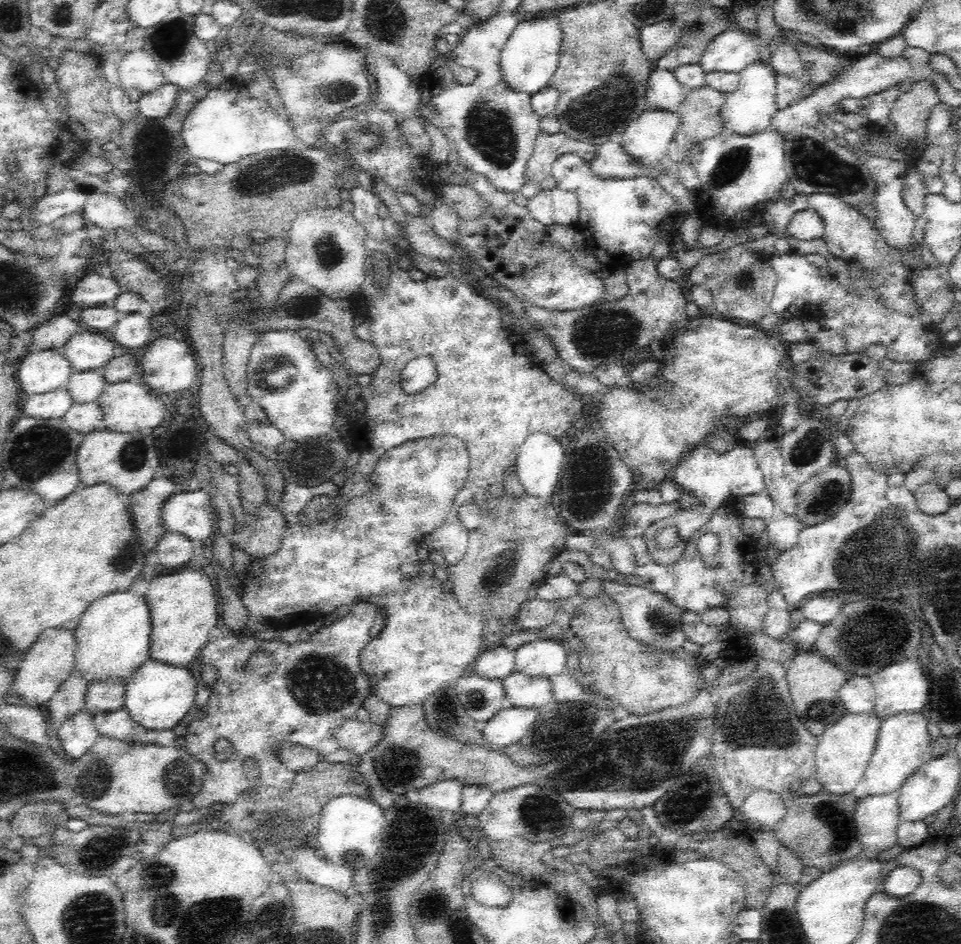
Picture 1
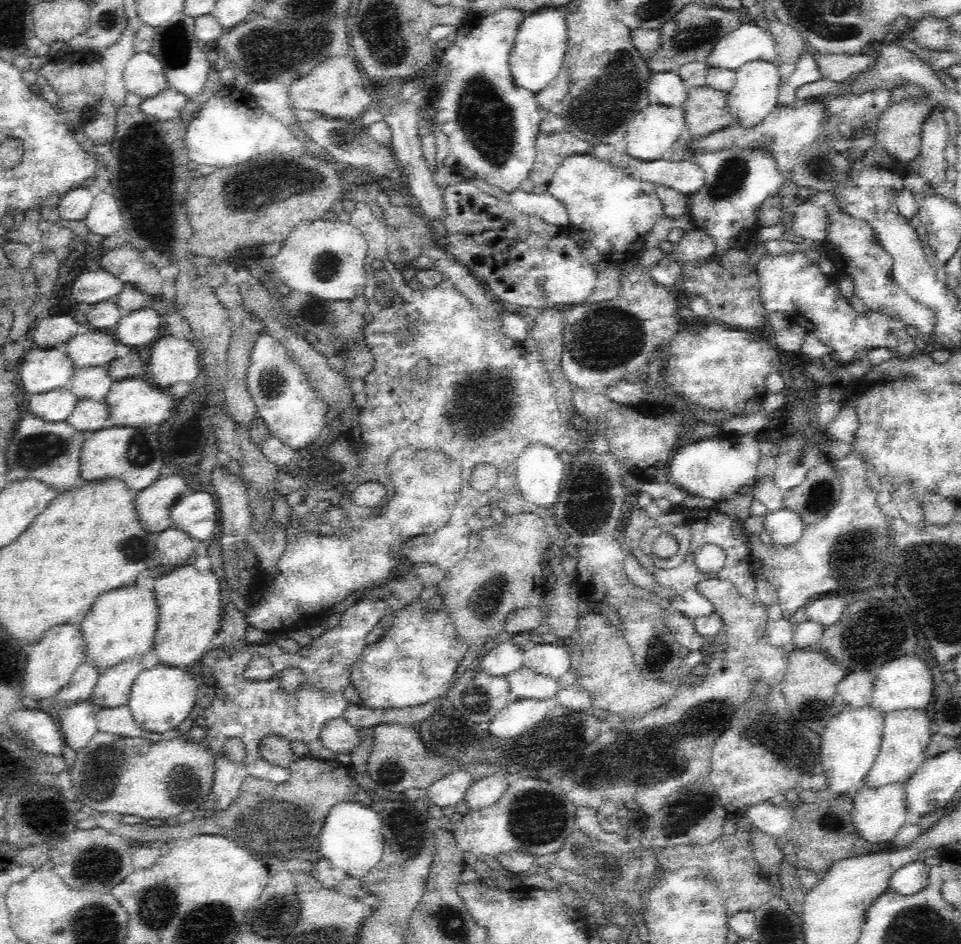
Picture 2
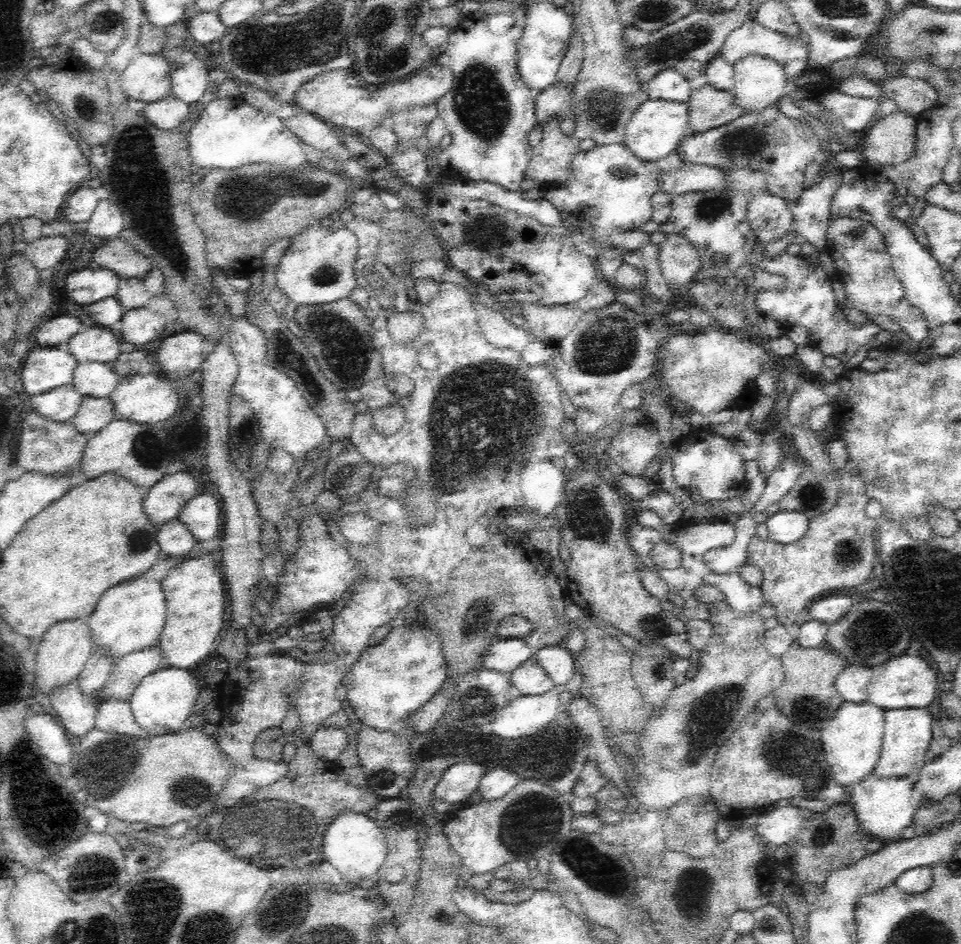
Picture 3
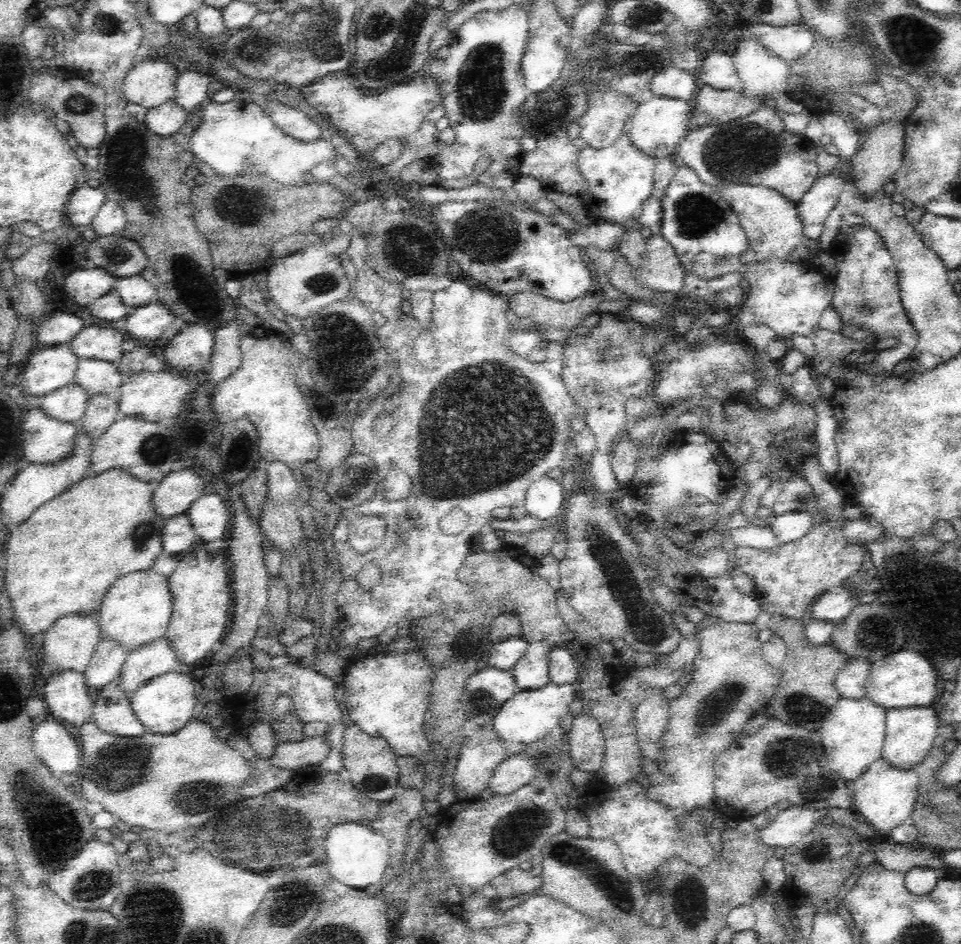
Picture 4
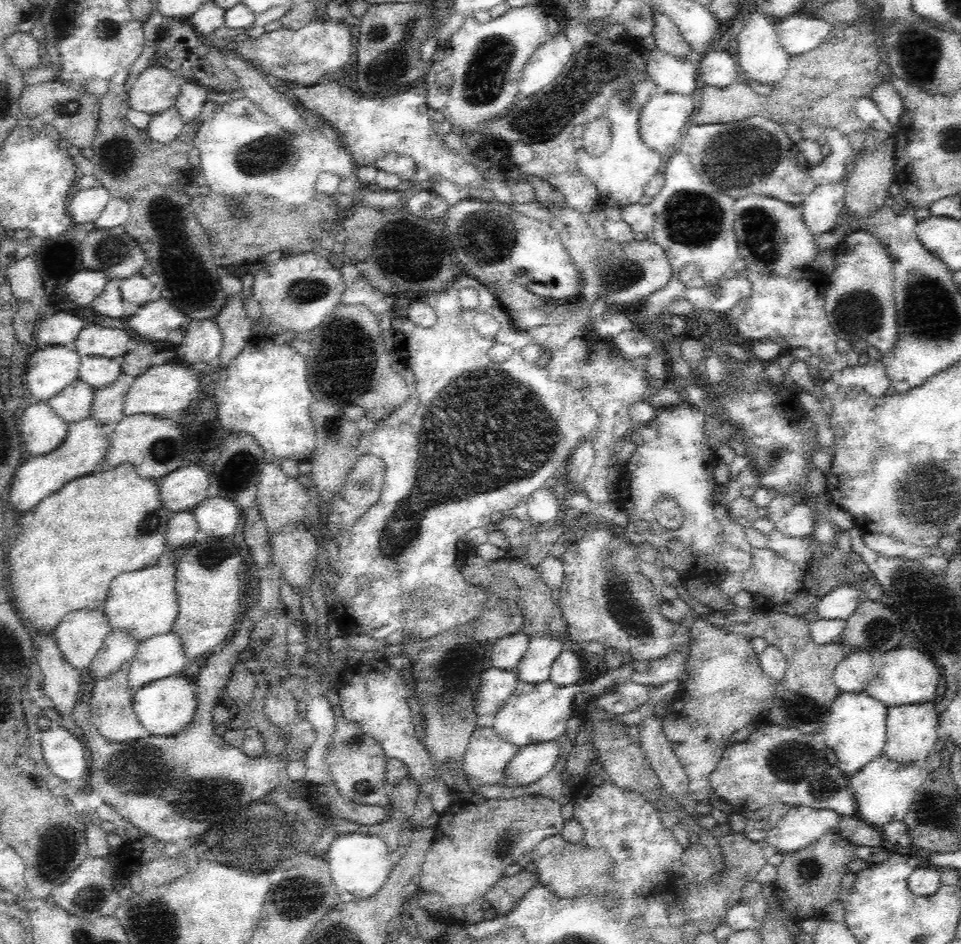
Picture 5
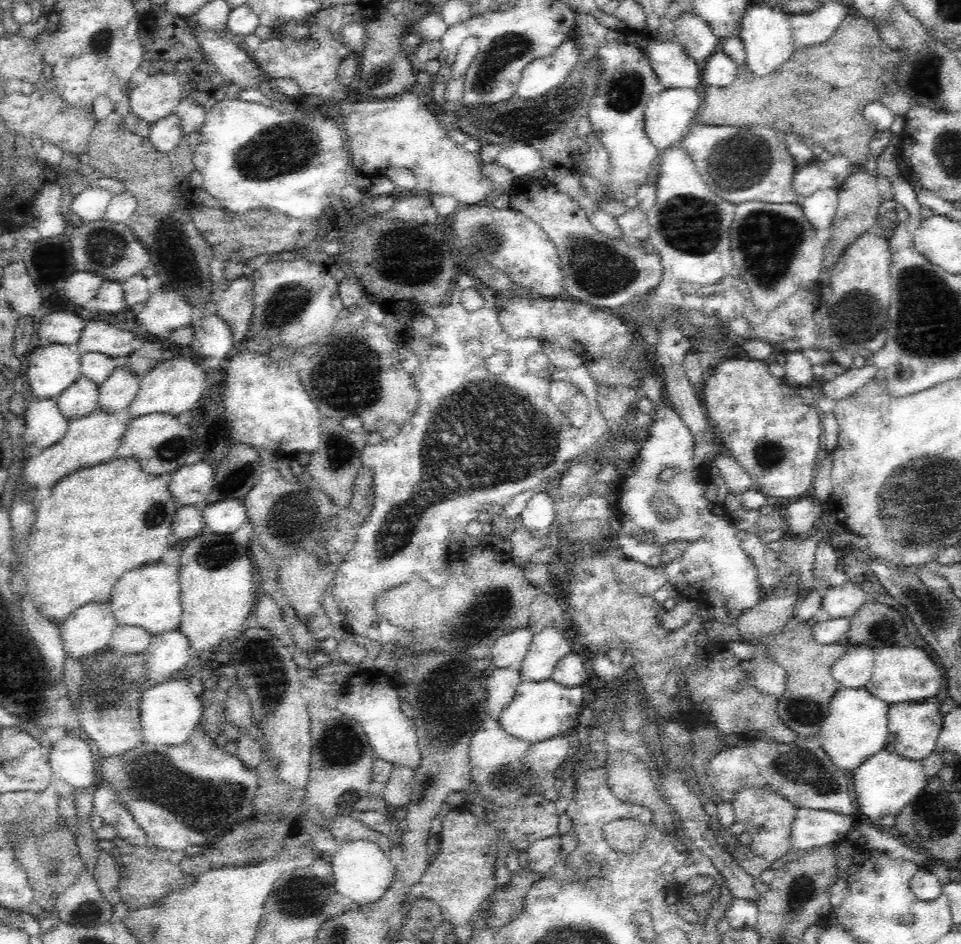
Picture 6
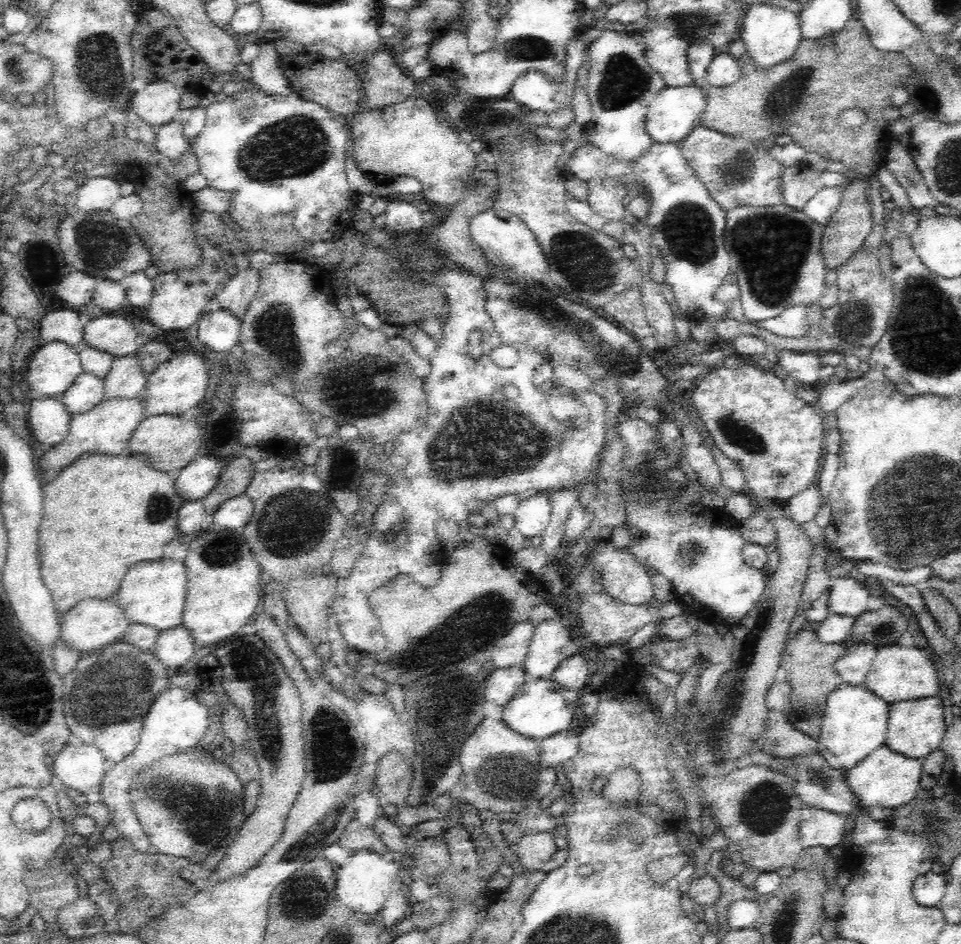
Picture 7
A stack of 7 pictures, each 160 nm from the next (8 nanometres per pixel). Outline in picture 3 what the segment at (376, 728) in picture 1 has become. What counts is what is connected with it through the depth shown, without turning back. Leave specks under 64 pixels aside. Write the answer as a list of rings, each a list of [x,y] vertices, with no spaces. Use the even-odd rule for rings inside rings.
[[[326,726],[314,733],[308,740],[309,747],[314,754],[326,761],[337,761],[339,754],[346,748],[349,740],[350,731],[337,726]]]

